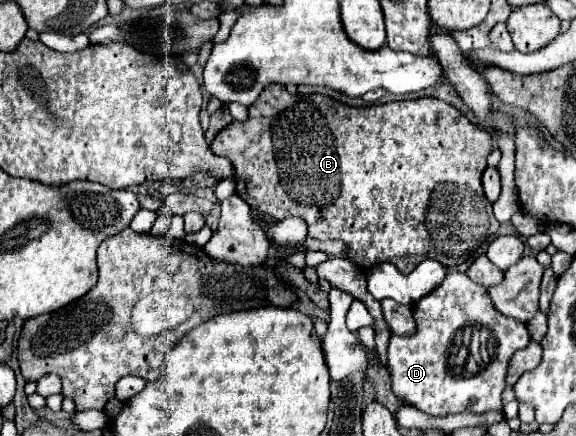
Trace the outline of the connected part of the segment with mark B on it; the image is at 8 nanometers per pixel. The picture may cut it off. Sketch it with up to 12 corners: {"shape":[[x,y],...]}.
{"shape":[[270,86],[236,194],[362,272],[498,232],[492,136],[438,98]]}

